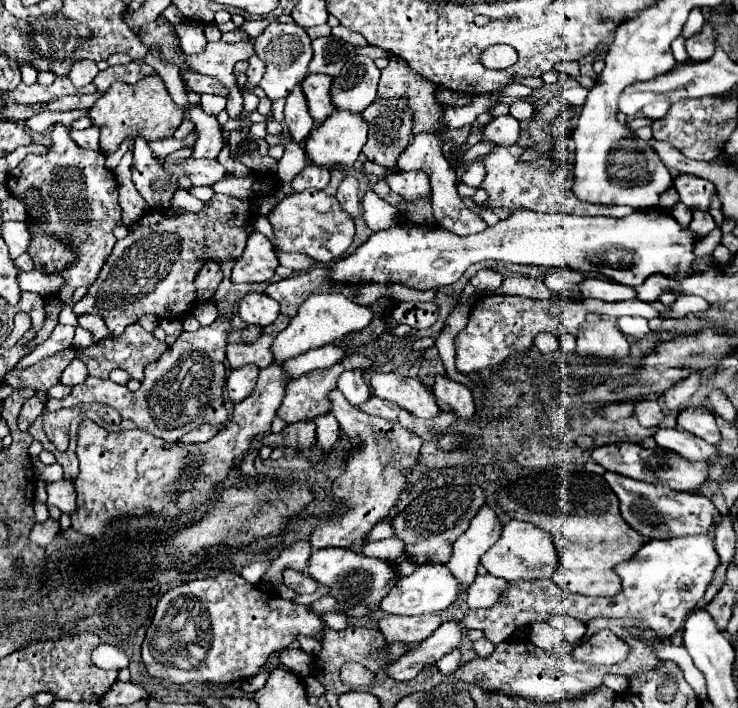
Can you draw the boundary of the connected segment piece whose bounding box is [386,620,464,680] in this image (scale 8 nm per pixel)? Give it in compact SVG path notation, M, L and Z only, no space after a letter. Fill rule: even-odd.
M448 620L428 640L420 642L418 646L412 646L412 650L404 654L398 662L388 664L386 670L394 680L412 680L424 666L434 664L444 654L458 648L462 638L464 638L462 624L458 620Z

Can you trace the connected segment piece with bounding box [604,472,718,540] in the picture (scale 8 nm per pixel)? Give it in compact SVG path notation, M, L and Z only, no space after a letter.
M606 472L604 480L610 484L610 488L614 490L614 494L620 500L622 518L632 528L642 532L646 536L646 540L704 534L712 526L714 514L718 514L714 504L702 494L676 492L672 488L664 488L664 484L640 484L638 480L628 480L616 472Z

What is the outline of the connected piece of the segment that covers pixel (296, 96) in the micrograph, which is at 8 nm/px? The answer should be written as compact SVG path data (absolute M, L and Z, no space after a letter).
M298 84L286 98L286 108L284 108L288 132L296 142L302 142L314 128L314 120L308 112L308 100L304 98L302 86Z

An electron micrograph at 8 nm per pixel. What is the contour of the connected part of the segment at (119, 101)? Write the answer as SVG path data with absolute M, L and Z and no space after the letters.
M146 76L136 84L124 84L124 82L112 84L108 92L104 92L96 100L88 116L92 124L100 126L100 150L104 154L112 154L126 138L132 138L132 132L144 132L144 138L148 142L172 136L176 128L184 122L186 110L172 100L170 92L166 90L164 82L158 76L152 78Z

